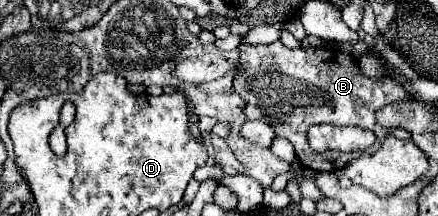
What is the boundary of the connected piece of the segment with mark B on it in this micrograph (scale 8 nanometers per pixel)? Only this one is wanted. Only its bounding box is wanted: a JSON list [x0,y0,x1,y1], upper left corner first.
[233,41,409,173]

